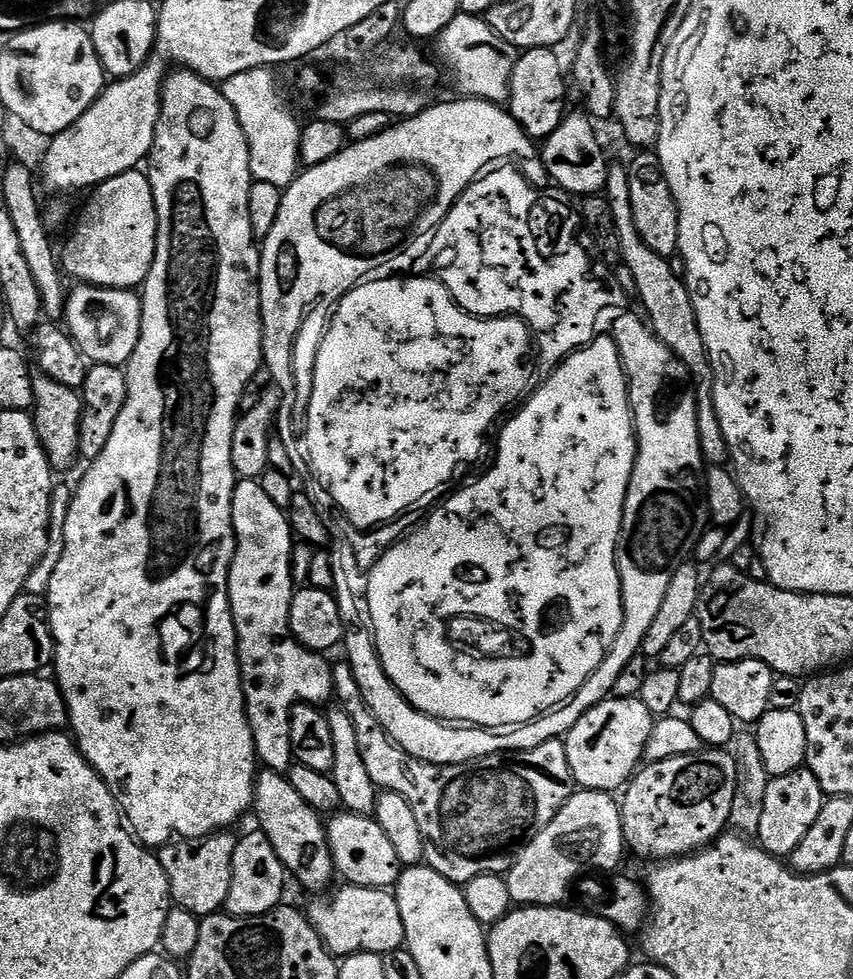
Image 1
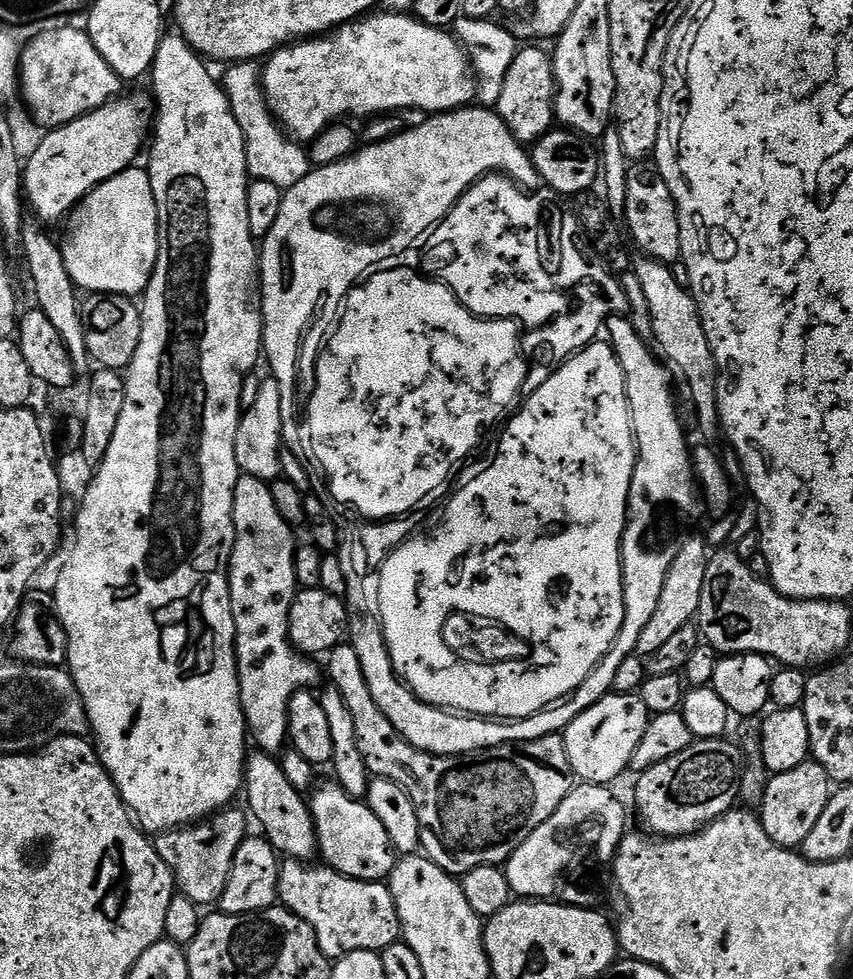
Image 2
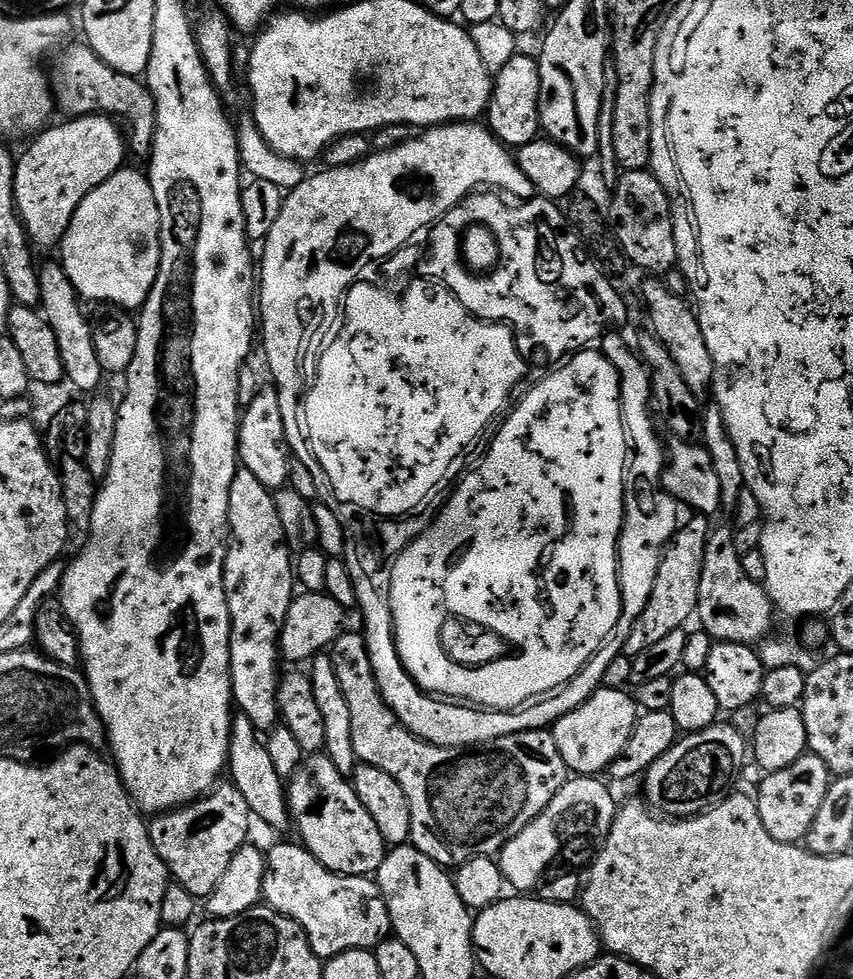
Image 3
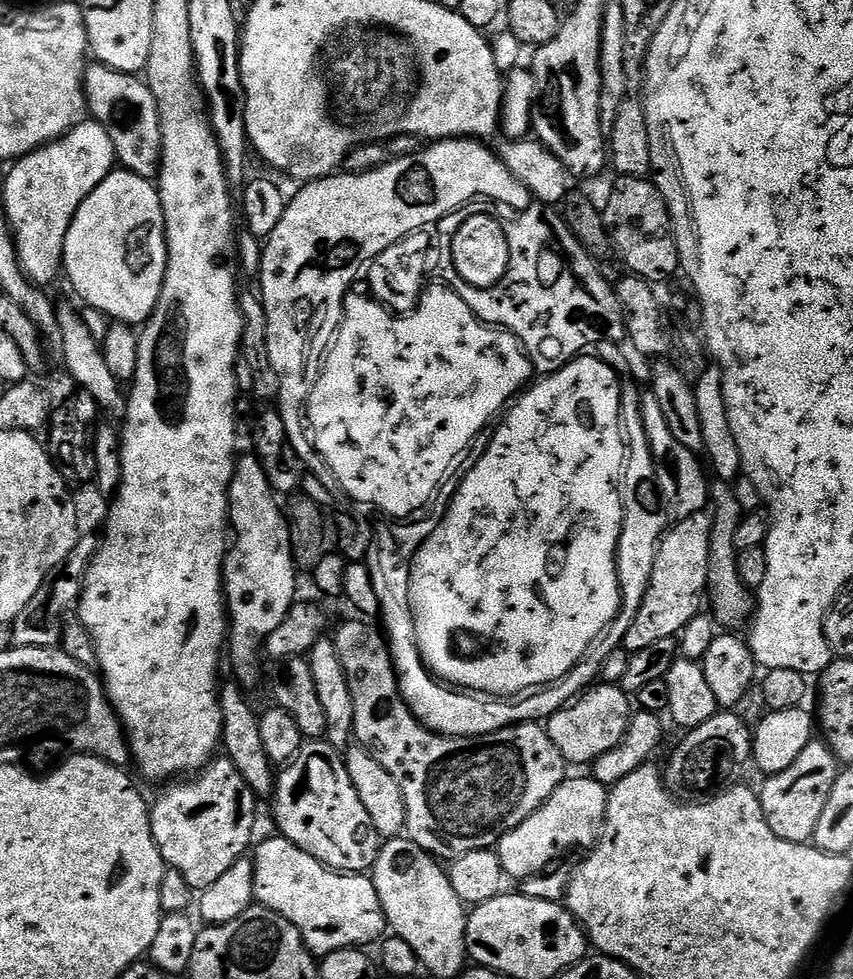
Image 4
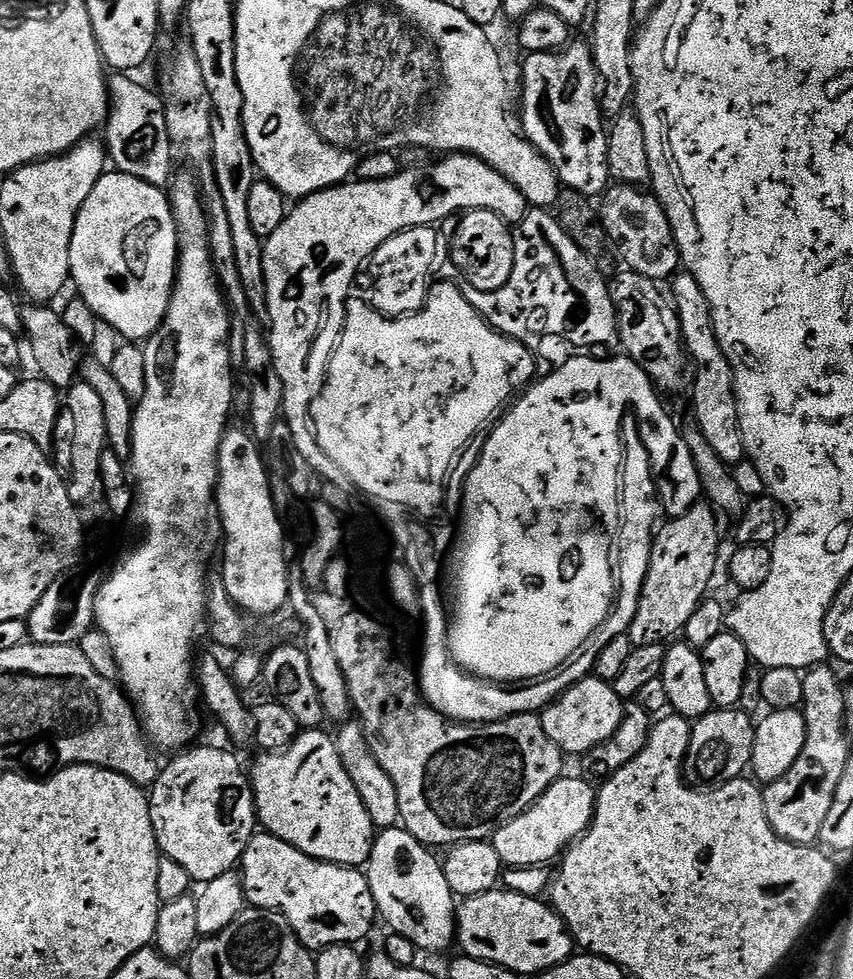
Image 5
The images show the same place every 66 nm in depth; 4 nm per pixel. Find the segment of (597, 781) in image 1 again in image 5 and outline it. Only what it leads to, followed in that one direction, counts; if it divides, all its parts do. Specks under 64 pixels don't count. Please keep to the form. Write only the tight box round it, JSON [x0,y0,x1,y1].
[539,674,625,757]

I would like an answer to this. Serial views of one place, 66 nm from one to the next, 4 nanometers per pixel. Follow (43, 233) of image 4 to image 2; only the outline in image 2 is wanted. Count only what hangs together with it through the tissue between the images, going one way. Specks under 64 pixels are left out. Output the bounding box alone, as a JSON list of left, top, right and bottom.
[23,98,150,226]

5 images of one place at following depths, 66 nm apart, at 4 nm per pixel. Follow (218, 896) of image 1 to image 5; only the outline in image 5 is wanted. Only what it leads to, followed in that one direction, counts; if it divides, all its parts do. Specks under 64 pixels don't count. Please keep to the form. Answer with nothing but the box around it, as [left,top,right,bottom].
[148,747,258,886]

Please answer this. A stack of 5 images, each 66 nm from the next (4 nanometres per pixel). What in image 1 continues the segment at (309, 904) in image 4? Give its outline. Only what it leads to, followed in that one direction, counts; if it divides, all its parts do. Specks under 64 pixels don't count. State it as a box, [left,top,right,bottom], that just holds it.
[310,884,405,958]

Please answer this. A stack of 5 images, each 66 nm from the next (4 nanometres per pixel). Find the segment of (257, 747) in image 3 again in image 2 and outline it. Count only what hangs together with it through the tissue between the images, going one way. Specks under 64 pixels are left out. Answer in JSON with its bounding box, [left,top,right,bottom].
[242,750,317,862]

